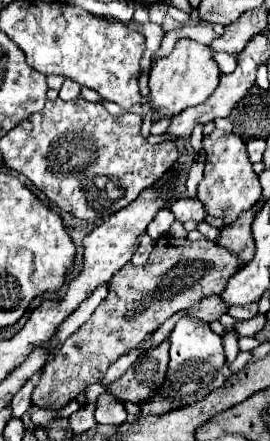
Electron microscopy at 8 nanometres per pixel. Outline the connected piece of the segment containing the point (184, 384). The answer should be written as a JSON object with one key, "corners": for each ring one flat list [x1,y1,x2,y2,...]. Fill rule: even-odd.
{"corners":[[181,316,179,322,175,324,171,336,171,348,169,348,169,372,167,372,167,380,163,384,163,388,157,392,157,396,153,396,153,400,147,400,141,406,141,414,163,414,169,412,173,408,181,408,193,402,203,400,209,392,217,390,223,382,223,366,225,366,225,352,223,352,223,340,219,334,211,332,209,324,195,318,195,316]]}

